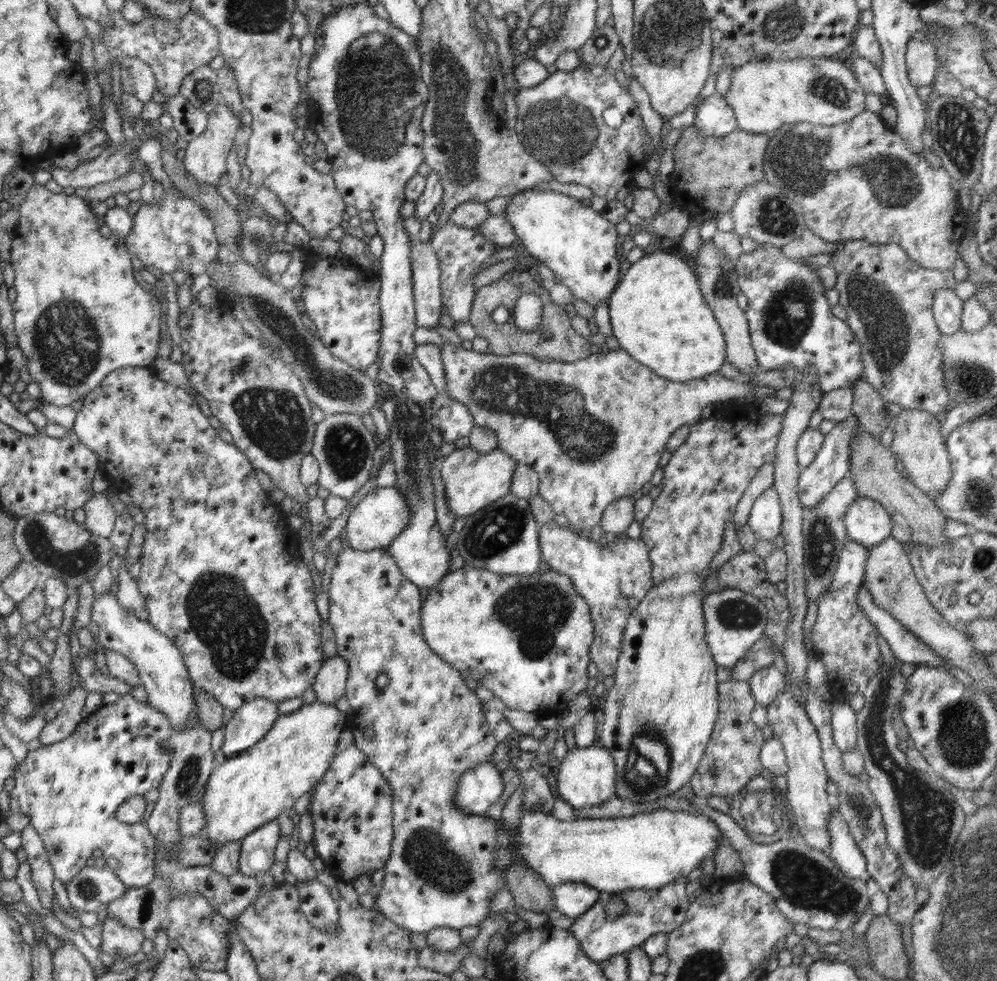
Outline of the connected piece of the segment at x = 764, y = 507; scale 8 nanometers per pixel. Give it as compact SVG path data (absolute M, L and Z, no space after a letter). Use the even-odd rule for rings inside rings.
M771 486L754 501L747 525L757 539L772 541L781 531L782 509L778 492Z

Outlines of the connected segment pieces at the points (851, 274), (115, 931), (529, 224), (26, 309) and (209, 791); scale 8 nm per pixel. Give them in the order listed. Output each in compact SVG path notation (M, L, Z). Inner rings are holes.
M848 239L838 242L831 253L829 266L837 274L835 288L839 303L846 310L845 323L854 331L860 343L865 381L877 390L886 402L900 404L904 408L920 409L933 415L945 412L950 406L948 391L943 380L944 355L939 349L941 332L933 317L933 296L941 288L954 290L956 279L953 271L940 272L924 268L912 260L897 244L870 244L867 240Z
M107 917L102 923L103 931L100 948L110 956L132 956L140 952L144 933L139 928L128 928L117 921L117 918Z
M526 189L510 195L506 219L510 221L519 242L524 246L527 256L535 256L541 264L545 264L555 272L555 276L567 286L575 298L584 300L592 306L606 303L613 290L617 287L620 276L620 263L623 256L620 253L621 237L616 232L616 226L600 216L590 206L582 206L581 201L554 191L539 191Z
M34 183L27 192L26 198L19 206L20 220L13 228L13 242L11 247L11 265L14 270L13 287L16 290L16 300L12 304L14 328L18 336L18 348L28 359L27 370L33 381L41 390L43 401L58 406L68 406L71 401L82 399L93 388L96 388L110 372L124 367L149 367L157 357L158 342L160 341L161 305L154 293L146 292L134 278L135 271L130 262L130 252L127 251L124 241L118 237L106 238L100 233L96 216L82 198L75 194L54 193L44 185Z
M318 701L303 704L294 712L278 715L272 728L253 747L213 767L205 790L198 798L201 799L206 819L203 836L218 847L227 842L241 841L263 824L275 820L286 808L292 807L297 798L318 784L328 770L336 754L338 736L346 726L346 715L347 713L339 711L335 704L322 704Z

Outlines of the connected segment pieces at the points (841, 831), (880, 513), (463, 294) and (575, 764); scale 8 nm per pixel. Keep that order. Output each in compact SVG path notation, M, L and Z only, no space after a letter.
M836 809L831 812L827 826L831 841L829 857L846 876L866 881L869 877L866 857L858 848L856 841L848 832L848 825Z
M857 496L847 506L845 527L848 538L870 548L891 536L893 522L877 500Z
M450 220L436 233L431 234L429 243L439 260L441 299L443 305L446 306L446 312L454 322L469 322L472 301L476 292L473 287L473 278L476 276L474 272L480 268L484 260L494 256L496 252L494 243L486 240L477 228L458 227Z
M600 745L574 748L561 760L557 774L557 788L562 798L574 808L596 806L615 796L616 775L614 759L610 752Z

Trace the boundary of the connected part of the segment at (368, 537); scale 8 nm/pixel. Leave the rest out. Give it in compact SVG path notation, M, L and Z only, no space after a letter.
M375 487L350 512L343 530L343 538L358 551L387 548L395 536L408 524L411 510L405 496L396 487Z

